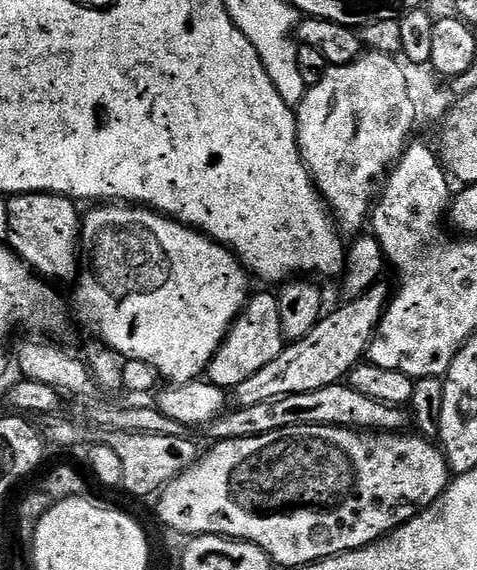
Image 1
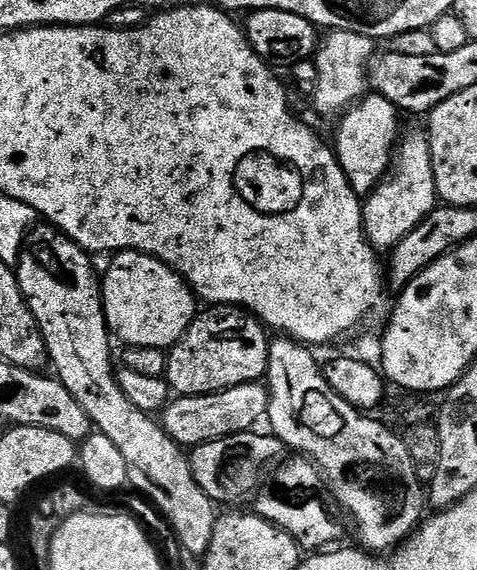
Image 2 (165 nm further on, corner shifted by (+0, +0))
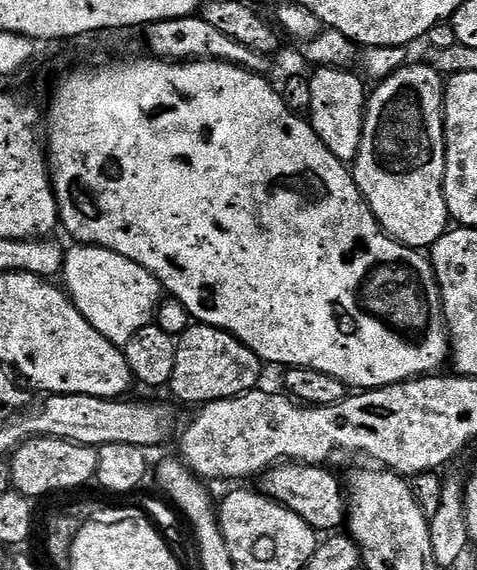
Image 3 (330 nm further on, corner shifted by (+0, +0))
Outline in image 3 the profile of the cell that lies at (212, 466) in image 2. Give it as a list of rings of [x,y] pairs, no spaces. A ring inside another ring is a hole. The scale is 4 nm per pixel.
[[[281,462],[272,465],[259,477],[259,487],[265,496],[294,510],[318,534],[332,534],[343,529],[348,515],[345,485],[331,472],[331,467],[299,462]]]

